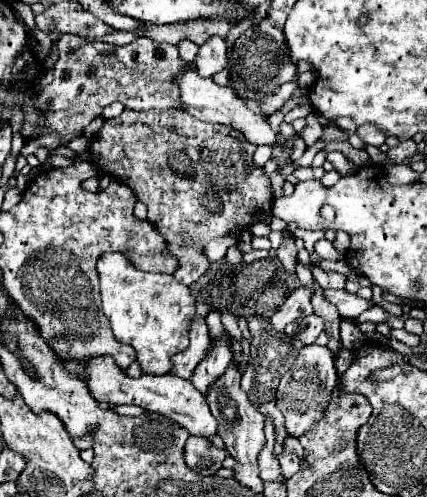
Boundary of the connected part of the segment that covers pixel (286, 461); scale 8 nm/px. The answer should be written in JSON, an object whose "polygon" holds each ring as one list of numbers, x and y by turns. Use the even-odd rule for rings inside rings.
{"polygon":[[282,452,280,456,278,456,278,460,280,460,280,466,282,466,282,472,284,472,284,476,286,478,290,478,294,472,298,472,298,468,300,468,300,460,298,460,298,456,294,454,294,452]]}

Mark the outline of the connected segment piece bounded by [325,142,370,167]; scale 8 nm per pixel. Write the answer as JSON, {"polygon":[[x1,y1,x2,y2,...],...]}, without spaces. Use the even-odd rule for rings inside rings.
{"polygon":[[331,142,326,145,325,152,340,151,347,159,352,161,356,166,362,167,370,160,368,153,364,149,354,149,349,142]]}

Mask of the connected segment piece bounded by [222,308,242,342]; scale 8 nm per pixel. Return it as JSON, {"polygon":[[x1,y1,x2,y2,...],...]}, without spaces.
{"polygon":[[222,308,222,324,230,337,239,342,242,338,242,333,238,327,237,319,234,314,226,308]]}

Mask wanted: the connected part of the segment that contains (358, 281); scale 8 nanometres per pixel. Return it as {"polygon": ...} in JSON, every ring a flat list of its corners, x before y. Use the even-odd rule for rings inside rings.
{"polygon":[[352,274,348,277,344,289,349,293,355,293,360,288,371,286,370,281,360,274]]}

